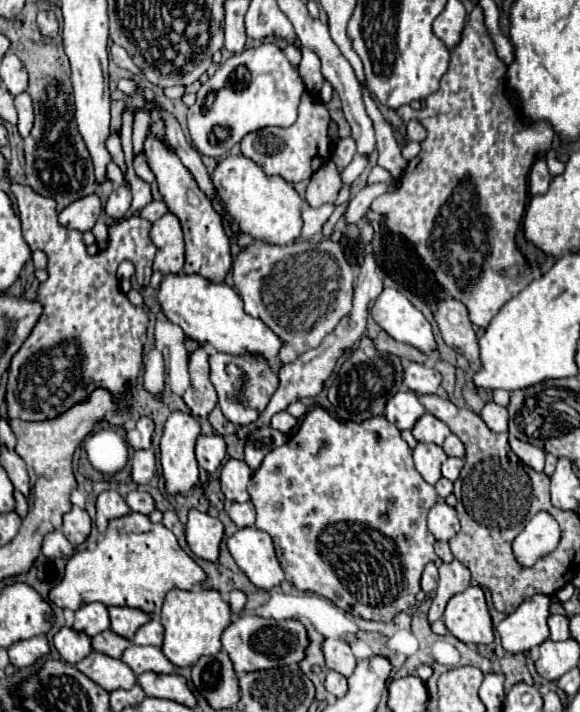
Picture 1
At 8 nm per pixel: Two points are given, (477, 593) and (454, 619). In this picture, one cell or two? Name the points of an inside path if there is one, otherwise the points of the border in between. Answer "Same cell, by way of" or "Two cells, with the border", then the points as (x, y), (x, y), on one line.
Same cell, by way of (468, 597)

